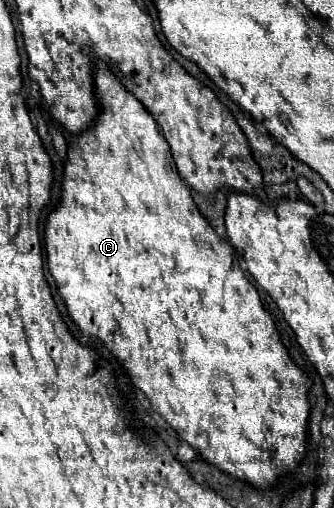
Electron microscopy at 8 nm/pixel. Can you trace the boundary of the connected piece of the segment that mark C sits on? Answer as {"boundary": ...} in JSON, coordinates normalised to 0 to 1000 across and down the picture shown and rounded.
{"boundary":[[[296,116],[278,120],[278,171],[290,191],[290,226],[278,242],[231,262],[201,270],[201,309],[189,317],[189,360],[183,360],[183,396],[135,431],[135,486],[141,486],[141,522],[153,541],[171,553],[177,581],[189,585],[213,628],[237,640],[243,652],[272,656],[314,671],[320,687],[356,707],[356,715],[380,726],[398,758],[422,766],[446,785],[458,805],[518,841],[548,868],[560,868],[578,884],[602,892],[608,904],[650,915],[656,923],[692,931],[704,943],[728,943],[763,959],[811,959],[847,927],[877,927],[889,907],[901,907],[913,892],[919,864],[919,821],[925,821],[925,789],[919,770],[931,762],[931,746],[889,726],[871,711],[859,687],[847,683],[829,648],[817,640],[811,620],[787,608],[769,569],[734,549],[728,533],[704,518],[704,498],[692,478],[656,467],[626,435],[596,419],[566,368],[536,348],[530,329],[518,321],[506,285],[482,262],[470,238],[434,219],[428,203],[338,148],[326,132],[314,132]]]}

